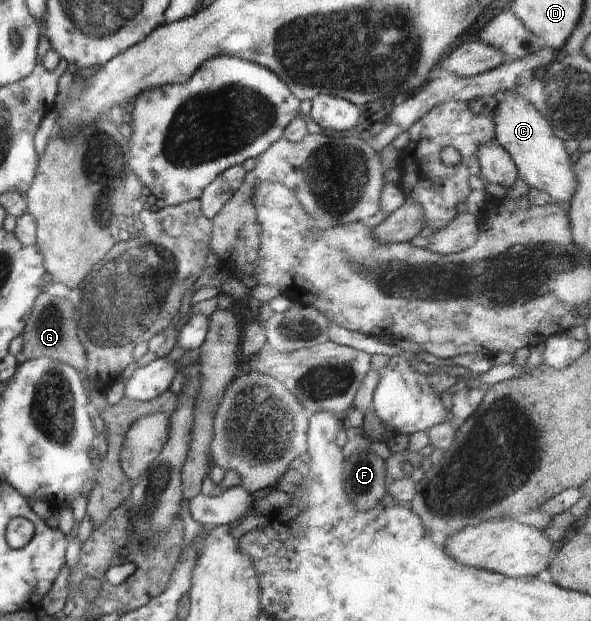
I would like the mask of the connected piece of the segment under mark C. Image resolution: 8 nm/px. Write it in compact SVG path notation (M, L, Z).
M501 93L492 103L494 111L494 139L512 157L521 177L530 188L545 191L553 200L564 203L570 201L575 191L573 159L564 147L564 141L557 137L539 110L523 96Z

